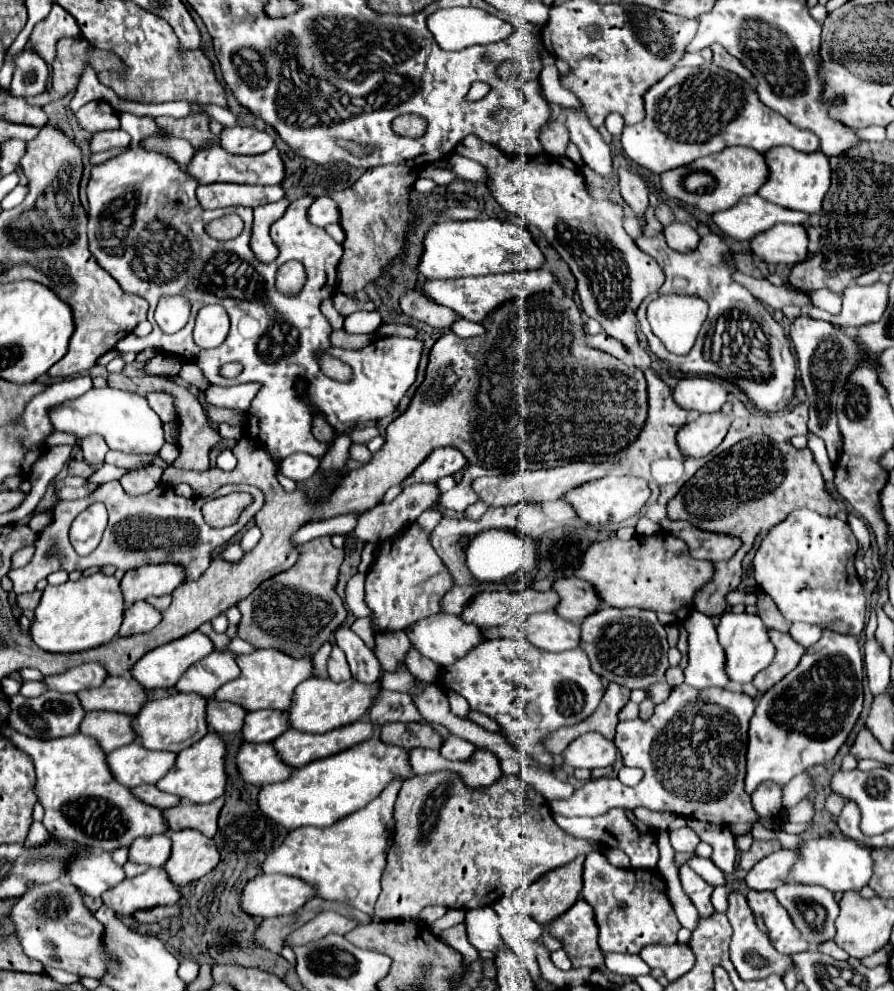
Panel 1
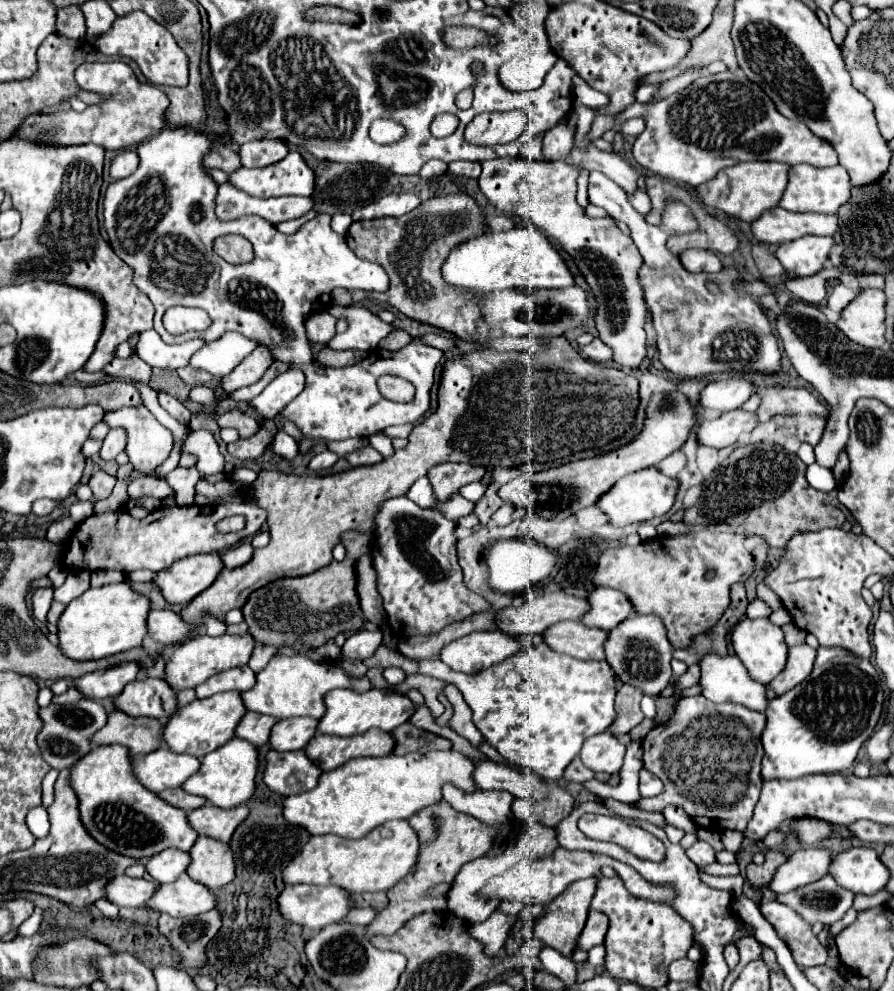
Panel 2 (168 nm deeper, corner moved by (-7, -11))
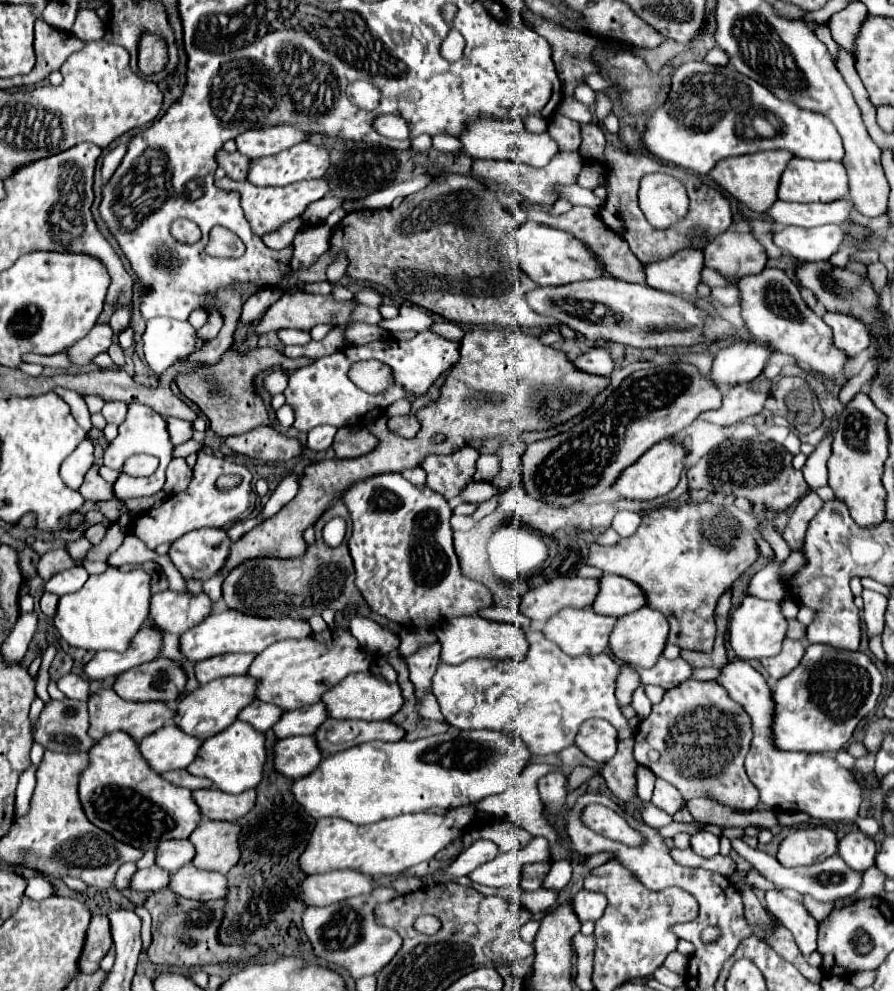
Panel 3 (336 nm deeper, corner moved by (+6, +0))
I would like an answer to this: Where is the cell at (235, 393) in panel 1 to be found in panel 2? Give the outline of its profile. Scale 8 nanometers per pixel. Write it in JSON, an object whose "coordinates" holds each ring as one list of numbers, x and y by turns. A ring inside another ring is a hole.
{"coordinates":[[292,368,280,376,276,376,266,390,252,398,250,404,256,408,256,412,264,418,274,418,280,414,288,402,292,402,300,392,304,390,304,372,300,368]]}

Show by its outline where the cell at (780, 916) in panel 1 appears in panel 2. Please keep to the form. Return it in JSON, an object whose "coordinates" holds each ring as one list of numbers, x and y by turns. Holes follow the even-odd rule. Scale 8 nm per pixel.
{"coordinates":[[768,902,760,906,764,918,774,926,778,936,792,948,796,964,820,966,826,962,828,952,816,938,812,926,792,908,782,902]]}

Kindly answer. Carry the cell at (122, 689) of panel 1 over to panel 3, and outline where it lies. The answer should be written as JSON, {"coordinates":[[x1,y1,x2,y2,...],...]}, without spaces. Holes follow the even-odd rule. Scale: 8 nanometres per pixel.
{"coordinates":[[153,659,121,673,115,679,115,693,125,701,175,701,185,687,185,673,179,663]]}

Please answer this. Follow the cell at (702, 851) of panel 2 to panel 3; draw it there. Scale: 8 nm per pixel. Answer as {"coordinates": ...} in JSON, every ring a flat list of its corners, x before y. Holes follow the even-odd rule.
{"coordinates":[[701,831,693,835,689,843,691,843,691,849,701,857,713,857,719,853,719,837,709,831]]}

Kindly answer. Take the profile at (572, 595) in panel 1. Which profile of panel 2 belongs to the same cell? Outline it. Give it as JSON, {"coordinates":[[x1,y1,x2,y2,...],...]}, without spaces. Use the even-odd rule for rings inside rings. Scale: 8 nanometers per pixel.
{"coordinates":[[594,588,588,594,588,602,592,606,590,608,592,612,588,612,582,618,582,622,592,628,610,632,612,628,616,628,616,624,620,624,622,620,634,614,634,608,628,596,620,594,614,588]]}

